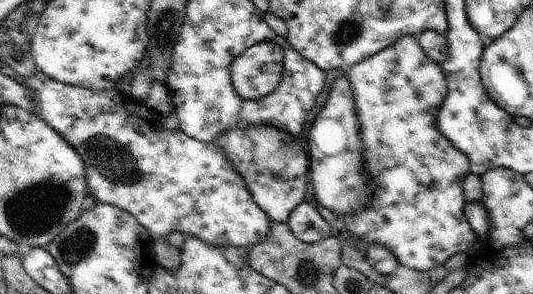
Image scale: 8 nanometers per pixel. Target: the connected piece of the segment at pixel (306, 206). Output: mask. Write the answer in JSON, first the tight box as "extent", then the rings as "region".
{"extent":[286,200,332,243],"region":[[[305,200],[295,206],[286,222],[294,236],[305,243],[315,243],[332,235],[331,226],[319,214],[317,206]]]}

